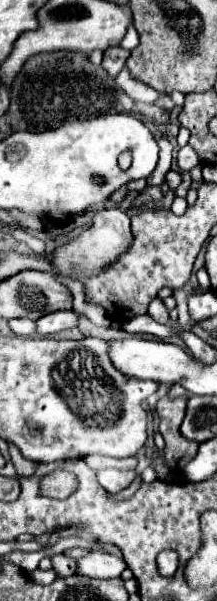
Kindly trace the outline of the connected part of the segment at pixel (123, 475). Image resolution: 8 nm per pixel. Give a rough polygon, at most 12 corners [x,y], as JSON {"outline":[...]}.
{"outline":[[95,470],[97,482],[109,492],[125,490],[135,470]]}

